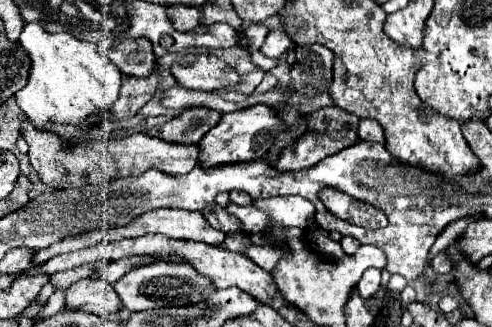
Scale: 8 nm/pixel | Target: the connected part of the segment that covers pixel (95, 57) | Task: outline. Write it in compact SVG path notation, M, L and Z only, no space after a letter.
M36 20L36 22L24 24L24 30L20 34L20 44L28 52L28 56L32 60L32 68L30 68L30 76L28 76L26 86L22 90L18 90L18 94L16 94L16 102L18 102L20 110L34 122L36 128L42 128L48 120L62 122L62 124L78 124L80 126L80 124L84 124L86 116L90 116L96 110L108 110L116 102L122 74L98 50L98 46L94 42L78 40L76 36L72 36L68 32L50 34L46 30L44 22Z

